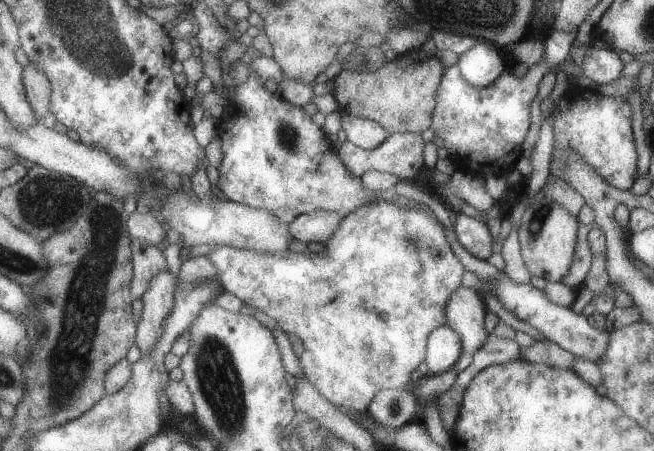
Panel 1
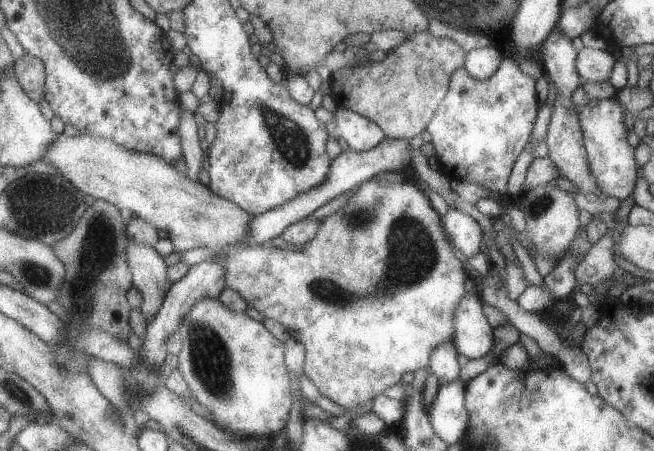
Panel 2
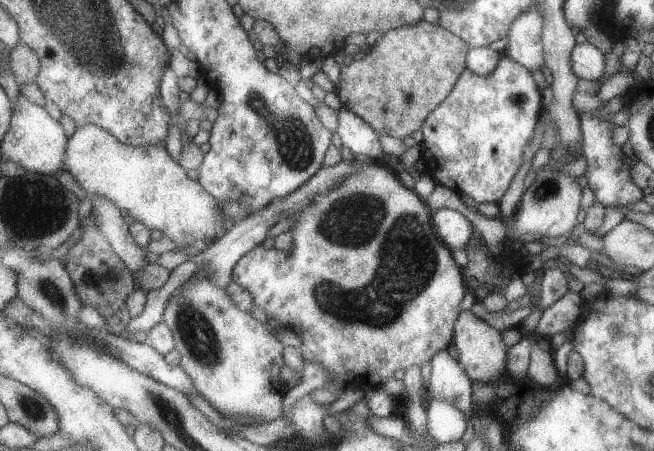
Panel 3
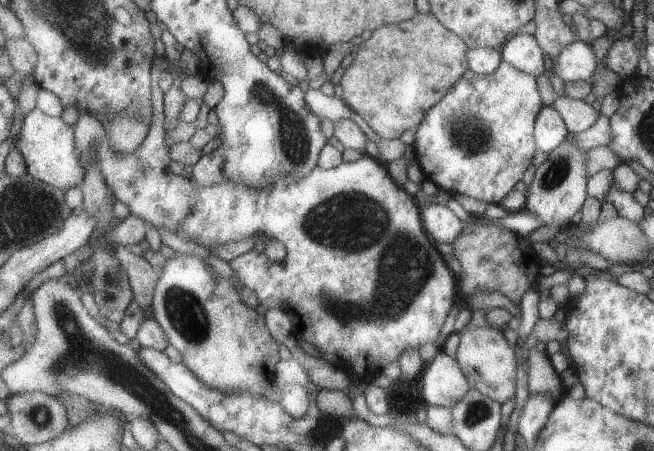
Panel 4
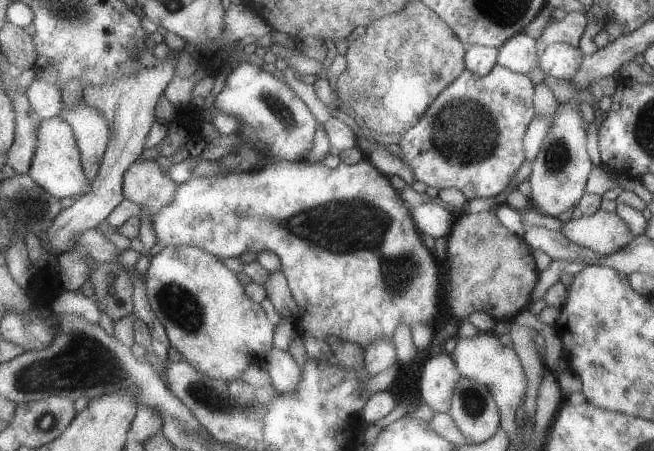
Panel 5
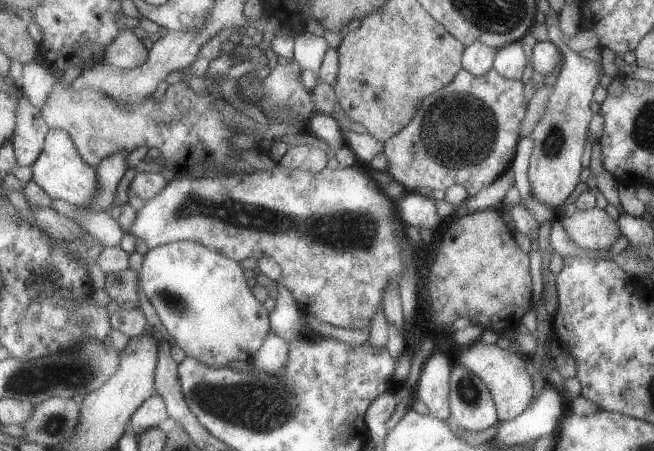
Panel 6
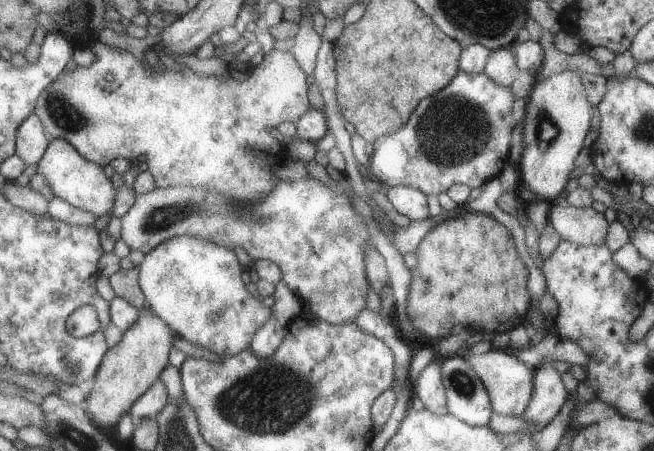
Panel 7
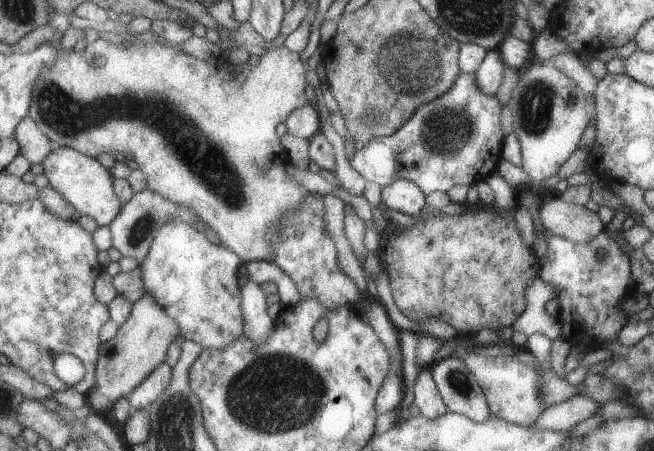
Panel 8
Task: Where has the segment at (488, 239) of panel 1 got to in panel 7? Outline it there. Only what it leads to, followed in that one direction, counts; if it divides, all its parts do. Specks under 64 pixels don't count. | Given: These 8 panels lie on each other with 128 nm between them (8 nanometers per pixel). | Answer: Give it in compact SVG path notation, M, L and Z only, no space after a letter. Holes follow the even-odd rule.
M407 185L386 187L384 193L398 213L407 216L411 222L430 217L427 196L420 190Z

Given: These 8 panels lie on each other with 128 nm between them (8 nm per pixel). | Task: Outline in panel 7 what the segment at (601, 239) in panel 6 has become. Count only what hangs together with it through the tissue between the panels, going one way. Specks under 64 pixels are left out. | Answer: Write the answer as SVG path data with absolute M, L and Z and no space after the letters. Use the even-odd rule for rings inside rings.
M551 204L548 221L561 239L570 243L584 246L605 244L609 224L604 214L599 214L592 207Z

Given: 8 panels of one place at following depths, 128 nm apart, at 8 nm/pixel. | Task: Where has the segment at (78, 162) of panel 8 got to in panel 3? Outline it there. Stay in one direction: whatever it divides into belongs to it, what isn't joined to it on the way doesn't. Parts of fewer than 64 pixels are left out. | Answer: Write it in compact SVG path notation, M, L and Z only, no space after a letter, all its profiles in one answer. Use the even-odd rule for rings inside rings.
M20 95L14 108L12 128L4 139L1 156L2 160L11 160L25 166L29 171L44 175L56 176L66 170L66 152L71 138L66 134L62 122L54 120L45 106L34 103L28 96Z

